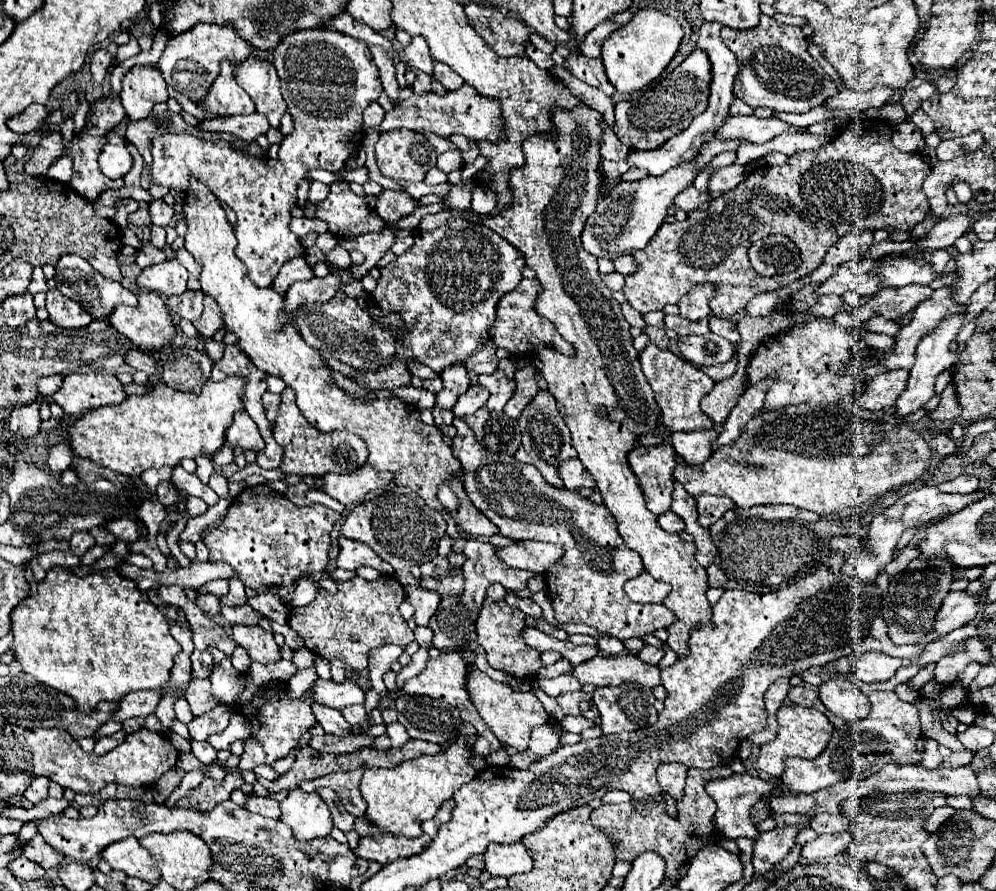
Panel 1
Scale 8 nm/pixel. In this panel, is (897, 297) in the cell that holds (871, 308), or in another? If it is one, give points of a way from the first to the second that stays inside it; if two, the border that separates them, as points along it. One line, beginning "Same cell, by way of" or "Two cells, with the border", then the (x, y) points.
Same cell, by way of (884, 299)

